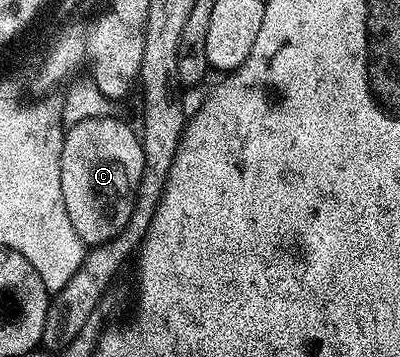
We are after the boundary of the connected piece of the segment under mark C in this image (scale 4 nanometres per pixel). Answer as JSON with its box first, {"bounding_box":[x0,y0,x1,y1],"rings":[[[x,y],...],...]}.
{"bounding_box":[61,115,145,246],"rings":[[[118,115],[105,117],[86,117],[68,127],[63,133],[63,149],[61,150],[61,194],[65,198],[65,210],[69,210],[69,222],[73,222],[73,230],[88,245],[101,246],[106,240],[112,240],[129,222],[129,214],[133,214],[135,191],[141,182],[141,170],[145,166],[143,142],[138,131],[135,132]]]}

